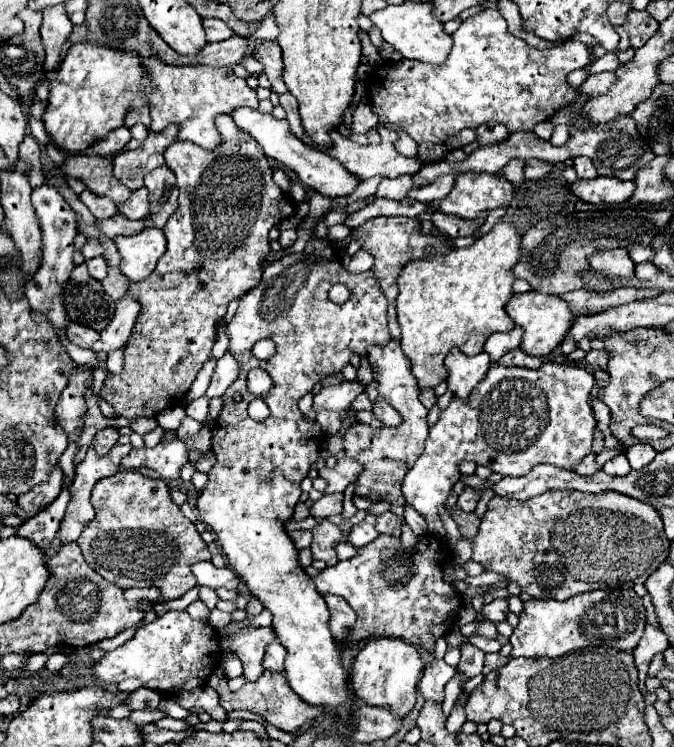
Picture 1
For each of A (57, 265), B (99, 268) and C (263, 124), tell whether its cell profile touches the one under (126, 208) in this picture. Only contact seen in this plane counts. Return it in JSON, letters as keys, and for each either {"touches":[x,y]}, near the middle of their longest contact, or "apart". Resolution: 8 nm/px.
{"A":"apart","B":"apart","C":"apart"}

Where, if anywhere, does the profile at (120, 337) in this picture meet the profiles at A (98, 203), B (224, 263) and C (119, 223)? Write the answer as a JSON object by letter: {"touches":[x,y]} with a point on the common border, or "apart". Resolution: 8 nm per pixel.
{"A":"apart","B":{"touches":[136,318]},"C":"apart"}

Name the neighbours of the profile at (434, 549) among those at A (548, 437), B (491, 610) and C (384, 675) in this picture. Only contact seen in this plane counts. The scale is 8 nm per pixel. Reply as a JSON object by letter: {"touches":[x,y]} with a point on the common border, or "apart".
{"A":{"touches":[434,534]},"B":"apart","C":{"touches":[391,637]}}

